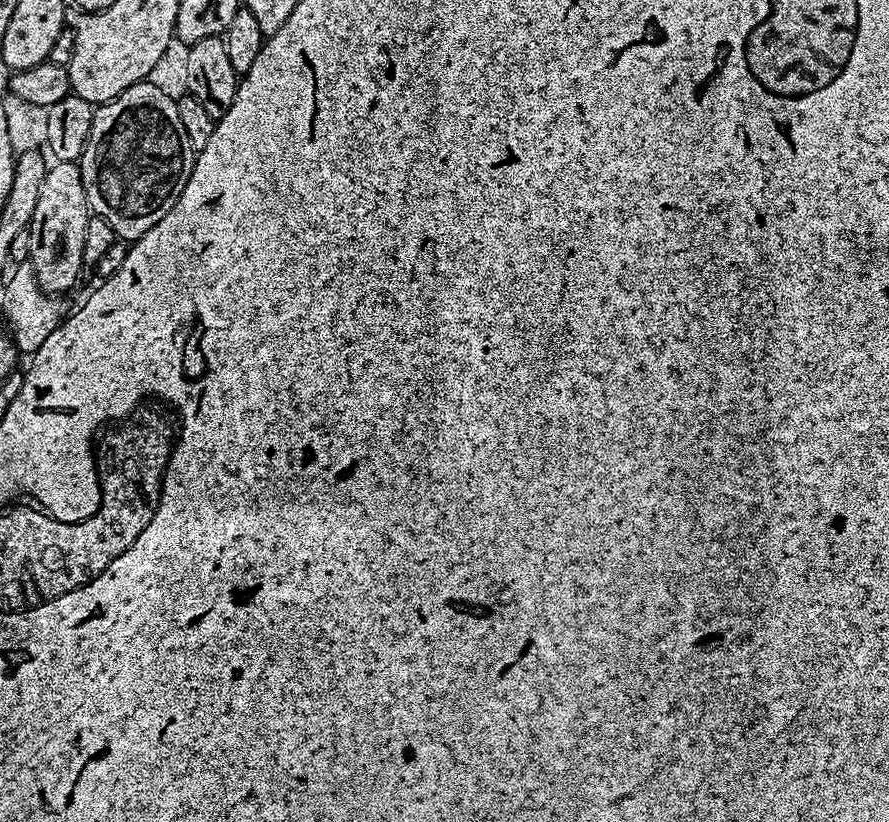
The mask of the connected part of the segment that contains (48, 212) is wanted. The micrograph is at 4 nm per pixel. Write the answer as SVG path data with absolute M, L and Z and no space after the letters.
M62 160L49 167L38 194L38 206L34 206L34 218L28 224L27 263L36 275L42 291L51 294L68 294L76 284L84 263L86 222L90 215L86 190L82 186L79 163Z

